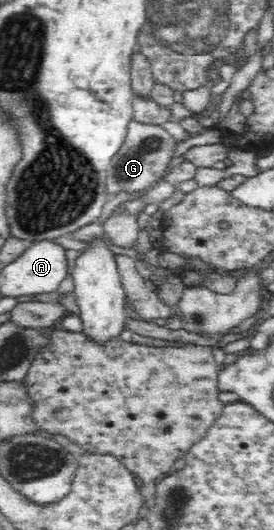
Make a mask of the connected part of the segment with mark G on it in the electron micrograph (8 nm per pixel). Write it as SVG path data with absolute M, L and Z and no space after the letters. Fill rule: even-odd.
M133 117L129 120L128 133L120 151L113 156L107 169L107 193L114 196L120 192L140 192L166 173L177 143L161 125L142 123Z

